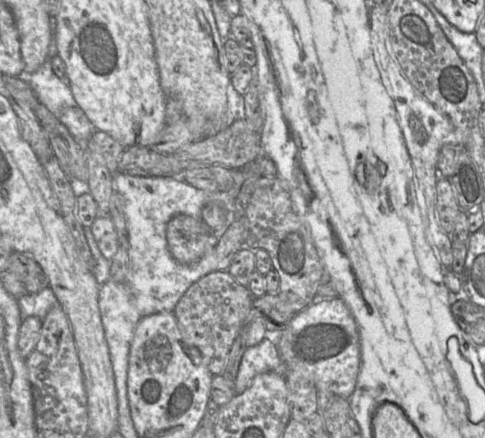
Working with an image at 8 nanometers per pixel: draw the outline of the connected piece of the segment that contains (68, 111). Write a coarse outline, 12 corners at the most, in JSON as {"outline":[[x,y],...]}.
{"outline":[[50,16],[47,59],[27,81],[39,102],[86,143],[96,129],[58,78],[57,16]]}

